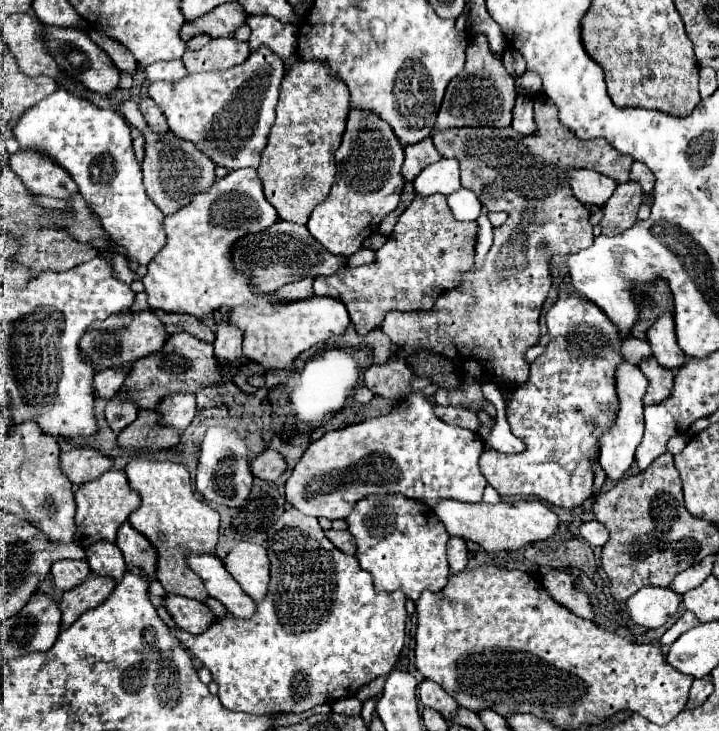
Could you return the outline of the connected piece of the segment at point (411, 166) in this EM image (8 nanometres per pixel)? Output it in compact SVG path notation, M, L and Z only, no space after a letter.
M425 138L419 144L407 146L405 148L405 162L403 162L403 168L401 168L403 180L405 182L413 182L425 166L429 166L431 162L437 162L441 158L443 156L435 150L431 138Z

